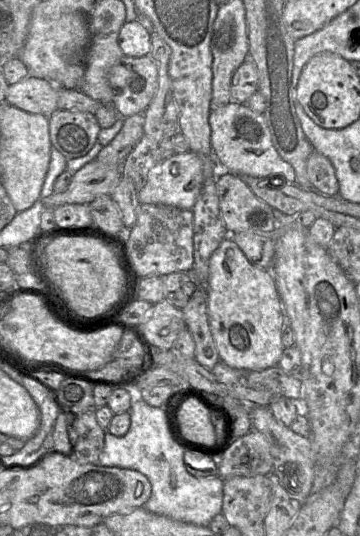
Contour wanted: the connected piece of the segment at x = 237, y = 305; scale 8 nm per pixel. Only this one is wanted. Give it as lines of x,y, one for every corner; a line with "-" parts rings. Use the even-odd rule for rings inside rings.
228,236
209,261
208,321
220,361
231,368
264,370
277,366
284,347
282,326
286,310
271,270
251,263

